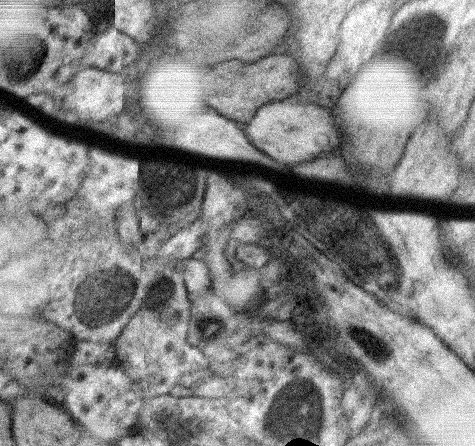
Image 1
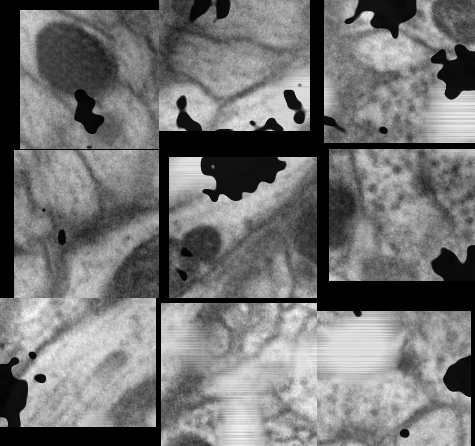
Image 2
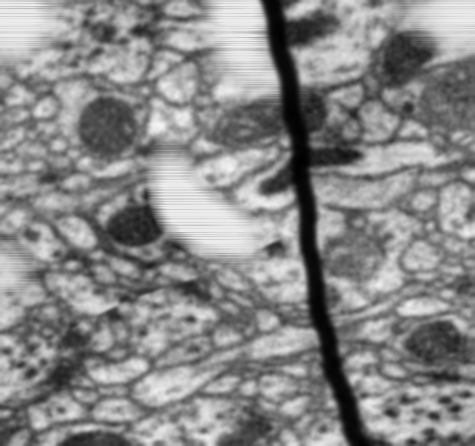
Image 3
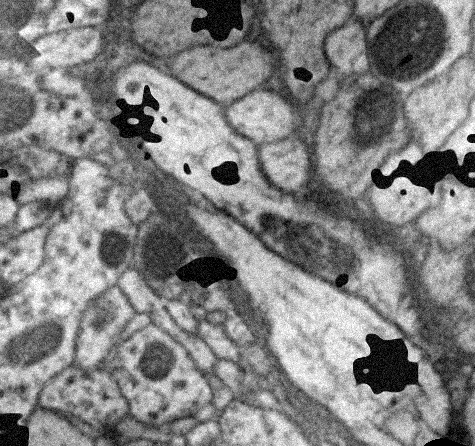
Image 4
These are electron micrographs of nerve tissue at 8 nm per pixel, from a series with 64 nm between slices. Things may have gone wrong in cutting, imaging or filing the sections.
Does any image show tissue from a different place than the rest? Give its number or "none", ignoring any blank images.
3

